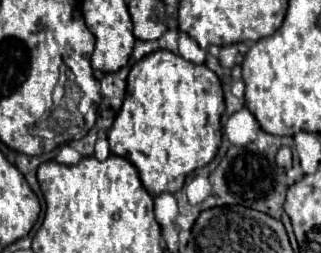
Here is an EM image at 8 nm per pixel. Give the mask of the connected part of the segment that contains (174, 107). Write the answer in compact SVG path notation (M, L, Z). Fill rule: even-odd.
M156 50L136 62L128 74L128 88L122 110L118 112L112 128L108 130L110 152L128 158L140 174L142 186L158 196L162 192L178 192L184 180L196 168L206 166L218 152L222 128L220 116L224 112L224 94L218 76L204 64L192 64L170 50Z

